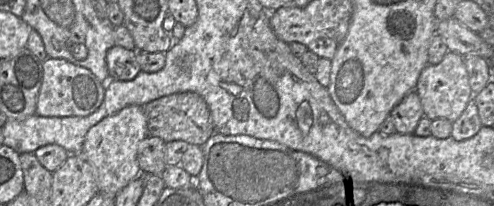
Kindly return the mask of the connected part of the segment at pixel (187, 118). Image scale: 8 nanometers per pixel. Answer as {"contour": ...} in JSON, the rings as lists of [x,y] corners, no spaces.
{"contour":[[[195,92],[167,95],[143,106],[149,136],[162,139],[165,143],[176,140],[203,146],[215,132],[211,112],[203,97]]]}

